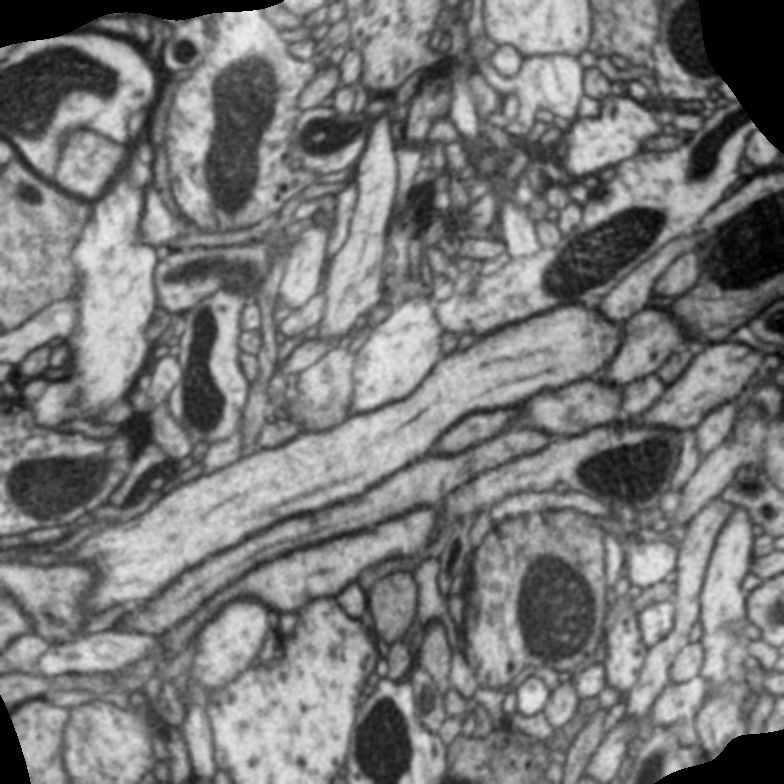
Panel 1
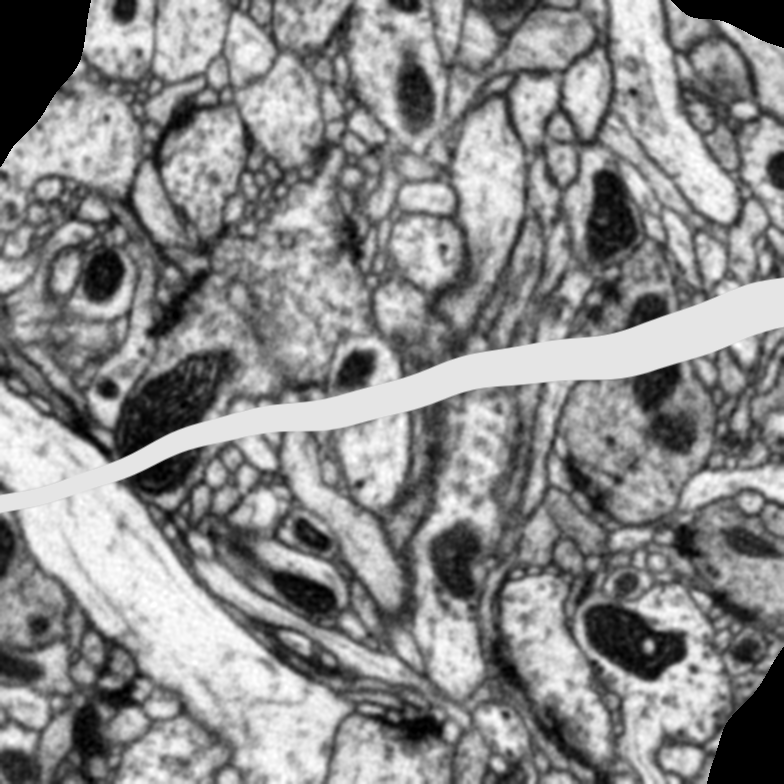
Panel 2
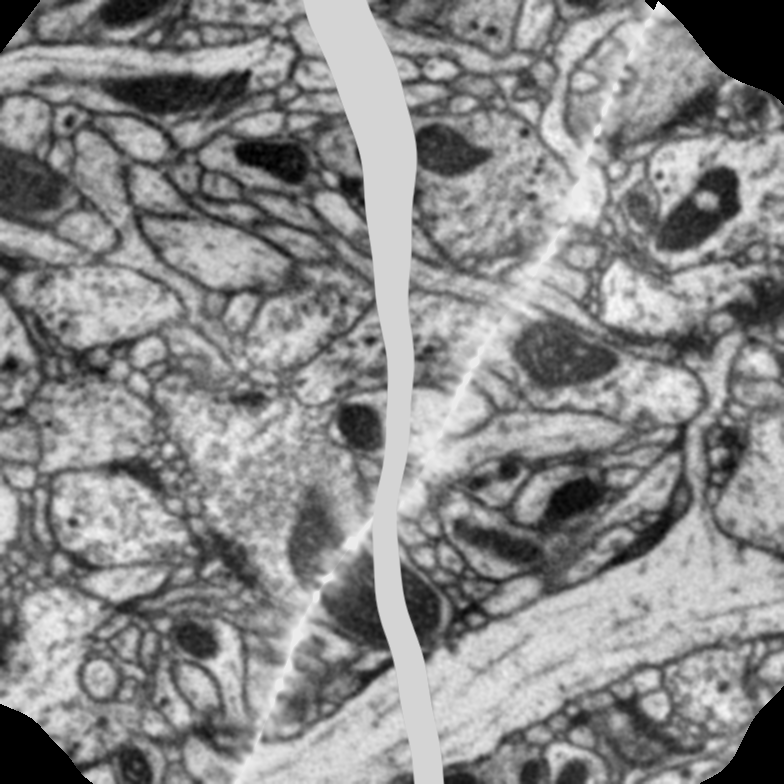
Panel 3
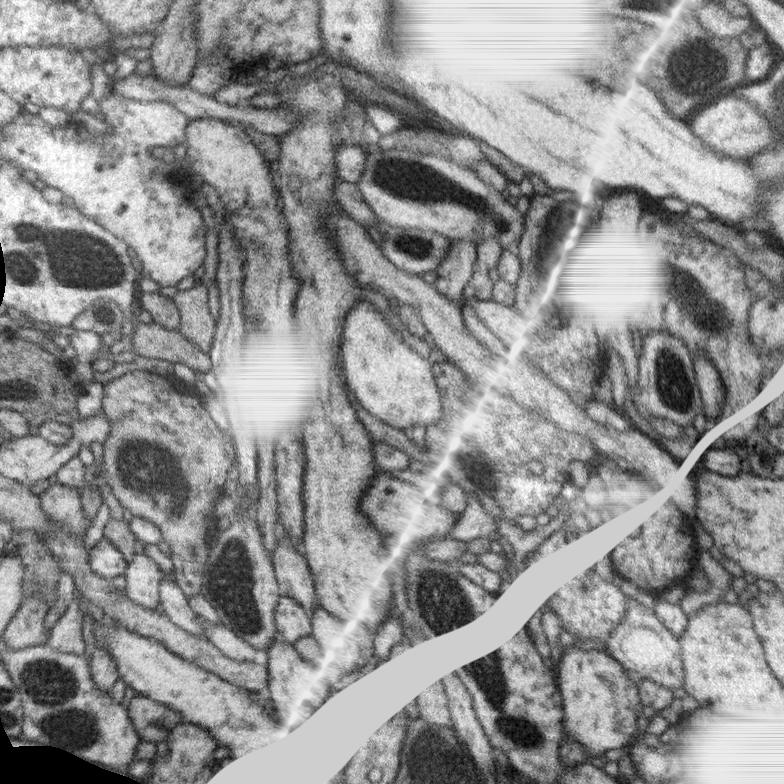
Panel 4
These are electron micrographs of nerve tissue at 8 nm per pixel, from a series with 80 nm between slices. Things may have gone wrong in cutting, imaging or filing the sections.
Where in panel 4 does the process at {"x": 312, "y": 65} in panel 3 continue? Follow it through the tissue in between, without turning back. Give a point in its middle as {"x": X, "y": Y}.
{"x": 143, "y": 580}

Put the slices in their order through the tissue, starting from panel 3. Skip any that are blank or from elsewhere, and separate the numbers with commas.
3, 2, 4, 1

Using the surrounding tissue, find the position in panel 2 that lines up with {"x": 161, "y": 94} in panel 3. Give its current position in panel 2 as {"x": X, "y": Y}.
{"x": 640, "y": 100}

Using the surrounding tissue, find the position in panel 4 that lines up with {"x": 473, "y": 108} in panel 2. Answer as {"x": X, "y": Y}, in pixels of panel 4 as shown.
{"x": 393, "y": 623}

